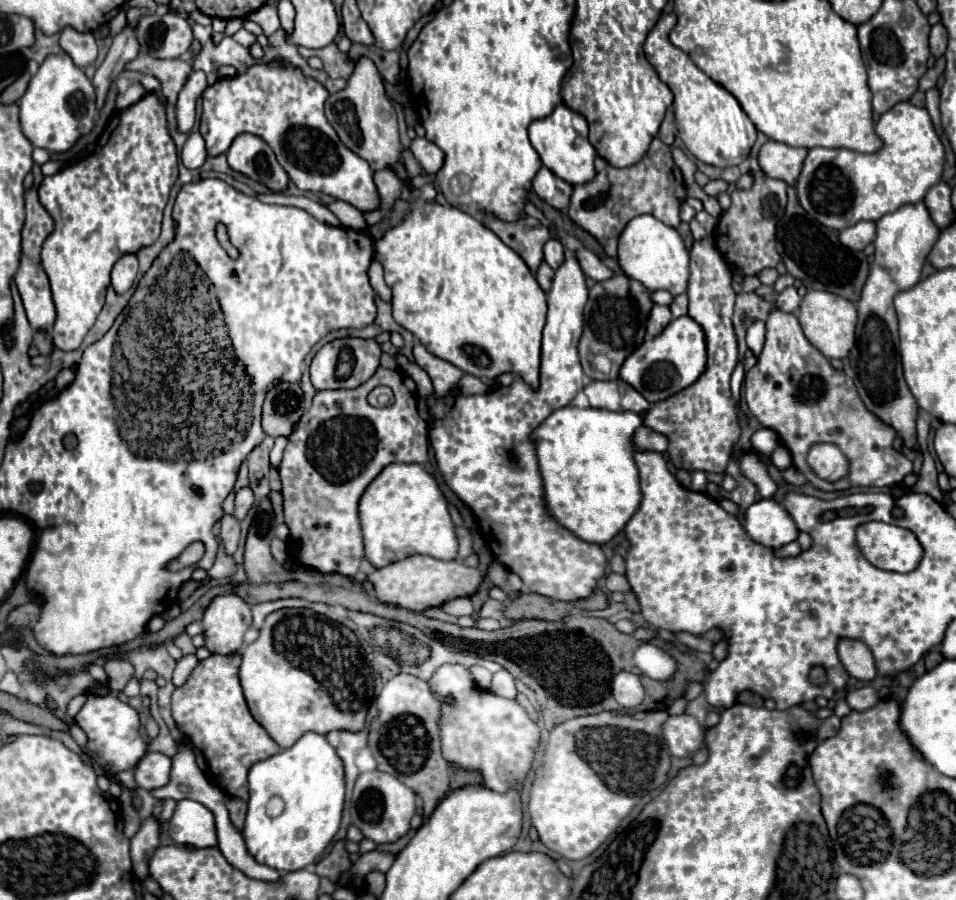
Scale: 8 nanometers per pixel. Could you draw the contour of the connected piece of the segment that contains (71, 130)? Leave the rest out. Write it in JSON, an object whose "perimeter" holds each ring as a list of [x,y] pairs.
{"perimeter":[[[66,53],[48,55],[38,73],[30,79],[24,97],[20,99],[20,125],[24,135],[34,147],[48,149],[52,153],[68,151],[76,139],[90,133],[94,127],[95,91],[91,79]]]}

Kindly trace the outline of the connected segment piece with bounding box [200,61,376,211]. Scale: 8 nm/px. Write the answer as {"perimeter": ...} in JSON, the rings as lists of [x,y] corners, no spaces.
{"perimeter":[[[268,63],[268,65],[252,65],[246,73],[240,73],[230,79],[218,79],[212,87],[206,89],[202,95],[202,121],[200,121],[200,133],[206,141],[208,155],[220,155],[226,153],[232,145],[234,137],[240,133],[256,133],[268,141],[272,151],[276,153],[276,159],[292,179],[292,183],[298,189],[314,191],[314,193],[326,193],[334,199],[342,199],[356,209],[372,209],[372,201],[376,201],[376,185],[372,181],[372,169],[370,165],[352,153],[338,137],[332,125],[328,125],[324,117],[324,101],[328,97],[328,91],[322,83],[314,81],[312,77],[304,77],[300,69],[292,67],[290,63]]]}

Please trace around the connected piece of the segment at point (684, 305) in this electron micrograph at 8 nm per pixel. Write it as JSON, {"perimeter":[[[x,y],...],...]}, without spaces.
{"perimeter":[[[686,295],[676,297],[676,299],[672,301],[672,305],[670,305],[670,311],[672,311],[674,317],[682,317],[682,315],[686,315],[686,313],[688,313],[688,297],[686,297]]]}

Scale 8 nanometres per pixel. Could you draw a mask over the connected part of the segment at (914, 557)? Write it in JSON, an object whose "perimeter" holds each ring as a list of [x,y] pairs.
{"perimeter":[[[880,521],[858,527],[858,547],[874,567],[884,571],[908,573],[922,559],[922,545],[912,531]]]}

